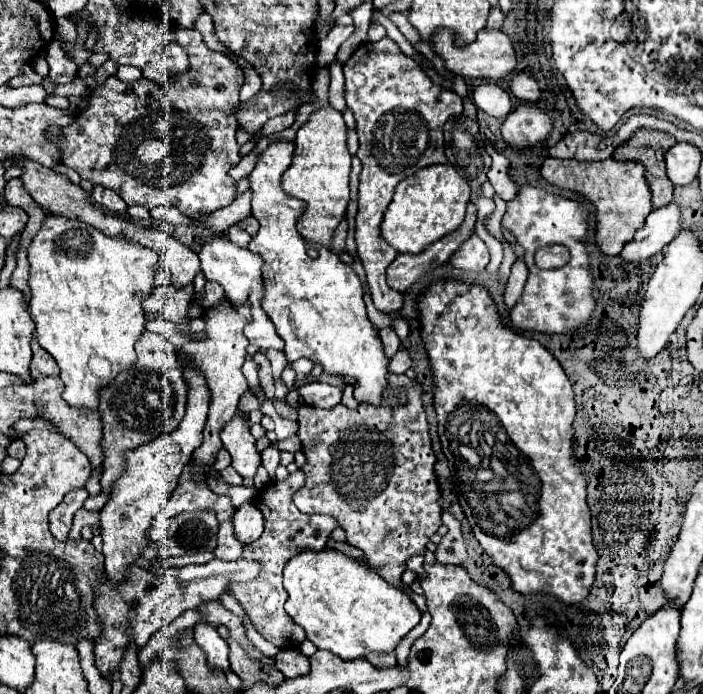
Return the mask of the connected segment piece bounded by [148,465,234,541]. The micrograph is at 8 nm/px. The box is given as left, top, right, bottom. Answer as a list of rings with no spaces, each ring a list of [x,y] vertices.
[[[186,465],[180,481],[178,481],[178,487],[174,489],[174,493],[170,495],[168,503],[164,505],[164,509],[156,515],[154,519],[154,525],[152,529],[148,531],[148,537],[150,541],[158,539],[162,531],[166,531],[170,519],[178,513],[184,513],[184,511],[198,511],[198,509],[214,509],[218,513],[218,521],[226,521],[232,517],[232,505],[230,505],[230,499],[228,497],[222,497],[222,495],[216,495],[208,489],[206,481],[200,481],[200,483],[194,483],[190,481],[190,465]]]

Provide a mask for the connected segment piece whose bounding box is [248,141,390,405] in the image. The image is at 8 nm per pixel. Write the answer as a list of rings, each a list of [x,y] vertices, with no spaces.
[[[278,141],[270,145],[258,159],[254,171],[250,173],[250,189],[252,189],[252,215],[258,219],[260,229],[256,237],[252,237],[248,249],[258,253],[264,259],[262,277],[264,277],[264,299],[262,307],[266,315],[276,325],[276,333],[284,339],[284,353],[288,361],[296,361],[300,357],[310,359],[314,365],[322,365],[324,373],[338,375],[342,379],[352,377],[354,397],[358,403],[368,405],[382,405],[382,393],[388,387],[388,365],[390,359],[384,353],[384,343],[380,339],[380,329],[368,319],[366,305],[362,301],[362,285],[358,275],[352,271],[350,265],[342,263],[338,255],[328,249],[320,249],[318,257],[310,257],[306,251],[306,243],[296,229],[296,221],[304,215],[306,203],[300,199],[290,197],[282,189],[282,173],[290,167],[294,157],[294,143]]]

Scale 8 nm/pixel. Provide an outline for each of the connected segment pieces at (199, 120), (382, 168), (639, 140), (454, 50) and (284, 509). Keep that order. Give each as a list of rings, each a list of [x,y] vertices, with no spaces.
[[[184,29],[178,43],[188,53],[190,69],[186,73],[172,77],[168,85],[158,85],[146,77],[124,83],[110,75],[88,95],[90,103],[74,121],[68,127],[62,127],[60,135],[46,131],[46,139],[60,147],[58,151],[62,153],[64,165],[72,167],[92,185],[118,191],[126,205],[144,205],[148,209],[166,205],[176,207],[190,219],[200,219],[234,201],[236,181],[230,177],[230,169],[242,159],[234,137],[238,129],[234,113],[238,113],[238,105],[242,105],[238,93],[244,83],[244,71],[226,53],[208,49],[196,29]]]
[[[392,39],[358,45],[344,65],[344,77],[344,99],[356,119],[356,133],[360,139],[358,157],[362,161],[356,215],[358,257],[366,269],[376,309],[394,315],[402,309],[404,299],[400,291],[388,287],[386,269],[398,253],[382,241],[380,223],[392,201],[394,187],[404,177],[422,167],[448,161],[444,155],[444,123],[458,117],[464,105],[460,95],[436,85],[414,59],[400,51]]]
[[[638,129],[630,141],[622,143],[614,151],[614,157],[640,161],[646,167],[646,179],[650,183],[654,207],[662,207],[672,201],[674,185],[670,185],[664,169],[664,155],[672,145],[676,145],[676,139],[670,133],[656,129]]]
[[[438,29],[432,37],[432,47],[444,59],[448,71],[452,71],[460,77],[468,77],[468,79],[500,81],[500,79],[506,79],[508,75],[512,75],[518,65],[518,57],[514,53],[514,43],[502,31],[482,29],[482,33],[478,33],[478,37],[468,47],[458,47],[458,45],[454,45],[454,37],[452,37],[450,29]]]
[[[298,469],[286,481],[268,483],[256,493],[254,505],[264,513],[266,529],[264,529],[260,539],[256,539],[254,543],[246,545],[242,557],[260,561],[262,563],[262,571],[250,583],[230,585],[230,593],[244,607],[244,611],[248,613],[248,617],[252,619],[256,629],[262,633],[262,637],[266,641],[270,641],[278,649],[298,649],[300,643],[306,639],[304,629],[300,625],[296,625],[292,621],[292,617],[284,611],[284,603],[286,603],[288,593],[282,587],[282,569],[296,553],[326,549],[326,541],[328,541],[330,533],[338,527],[338,521],[334,521],[334,517],[326,517],[326,515],[310,515],[310,517],[306,517],[304,513],[298,513],[292,497],[302,487],[302,481],[304,481],[304,477],[302,477],[302,471]]]

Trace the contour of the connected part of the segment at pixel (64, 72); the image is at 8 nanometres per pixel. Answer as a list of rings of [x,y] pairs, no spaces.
[[[52,41],[52,43],[48,45],[46,61],[48,61],[48,65],[50,65],[48,77],[50,77],[54,83],[70,83],[70,81],[76,77],[78,65],[64,55],[60,41]]]

